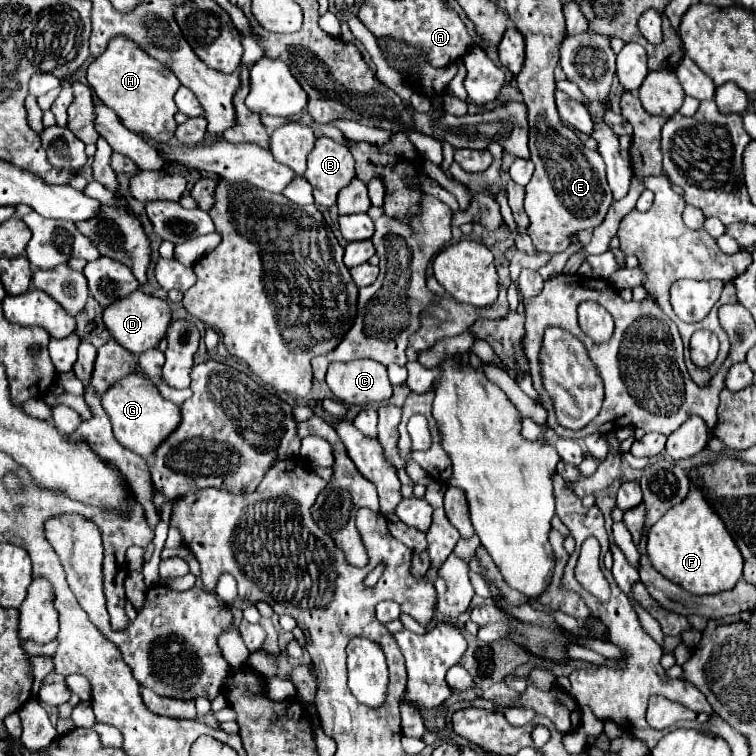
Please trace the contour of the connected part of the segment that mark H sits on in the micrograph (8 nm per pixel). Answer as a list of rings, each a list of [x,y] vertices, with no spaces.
[[[123,36],[113,38],[107,52],[89,64],[87,82],[95,96],[119,116],[121,124],[131,132],[137,132],[141,138],[163,144],[175,134],[177,122],[173,116],[177,114],[177,106],[173,102],[173,94],[181,84],[173,72],[141,52],[141,48],[131,40]]]

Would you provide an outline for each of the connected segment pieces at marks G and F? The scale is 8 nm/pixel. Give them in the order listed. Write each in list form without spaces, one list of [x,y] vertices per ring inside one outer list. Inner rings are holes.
[[[125,376],[117,384],[113,384],[103,394],[103,410],[109,414],[113,422],[113,434],[121,446],[149,460],[157,452],[157,448],[177,430],[181,424],[181,410],[173,402],[165,400],[159,390],[145,380],[137,380],[137,376]]]
[[[691,482],[687,498],[673,506],[649,530],[647,552],[653,568],[673,584],[679,584],[691,594],[719,594],[733,590],[743,576],[743,556],[727,532],[723,520],[713,512],[707,494]]]

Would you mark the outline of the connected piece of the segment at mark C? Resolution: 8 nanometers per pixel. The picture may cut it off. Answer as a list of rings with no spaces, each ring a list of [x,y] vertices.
[[[351,360],[333,362],[327,370],[327,386],[333,396],[347,404],[367,404],[383,402],[391,396],[391,382],[387,368],[375,360]]]

